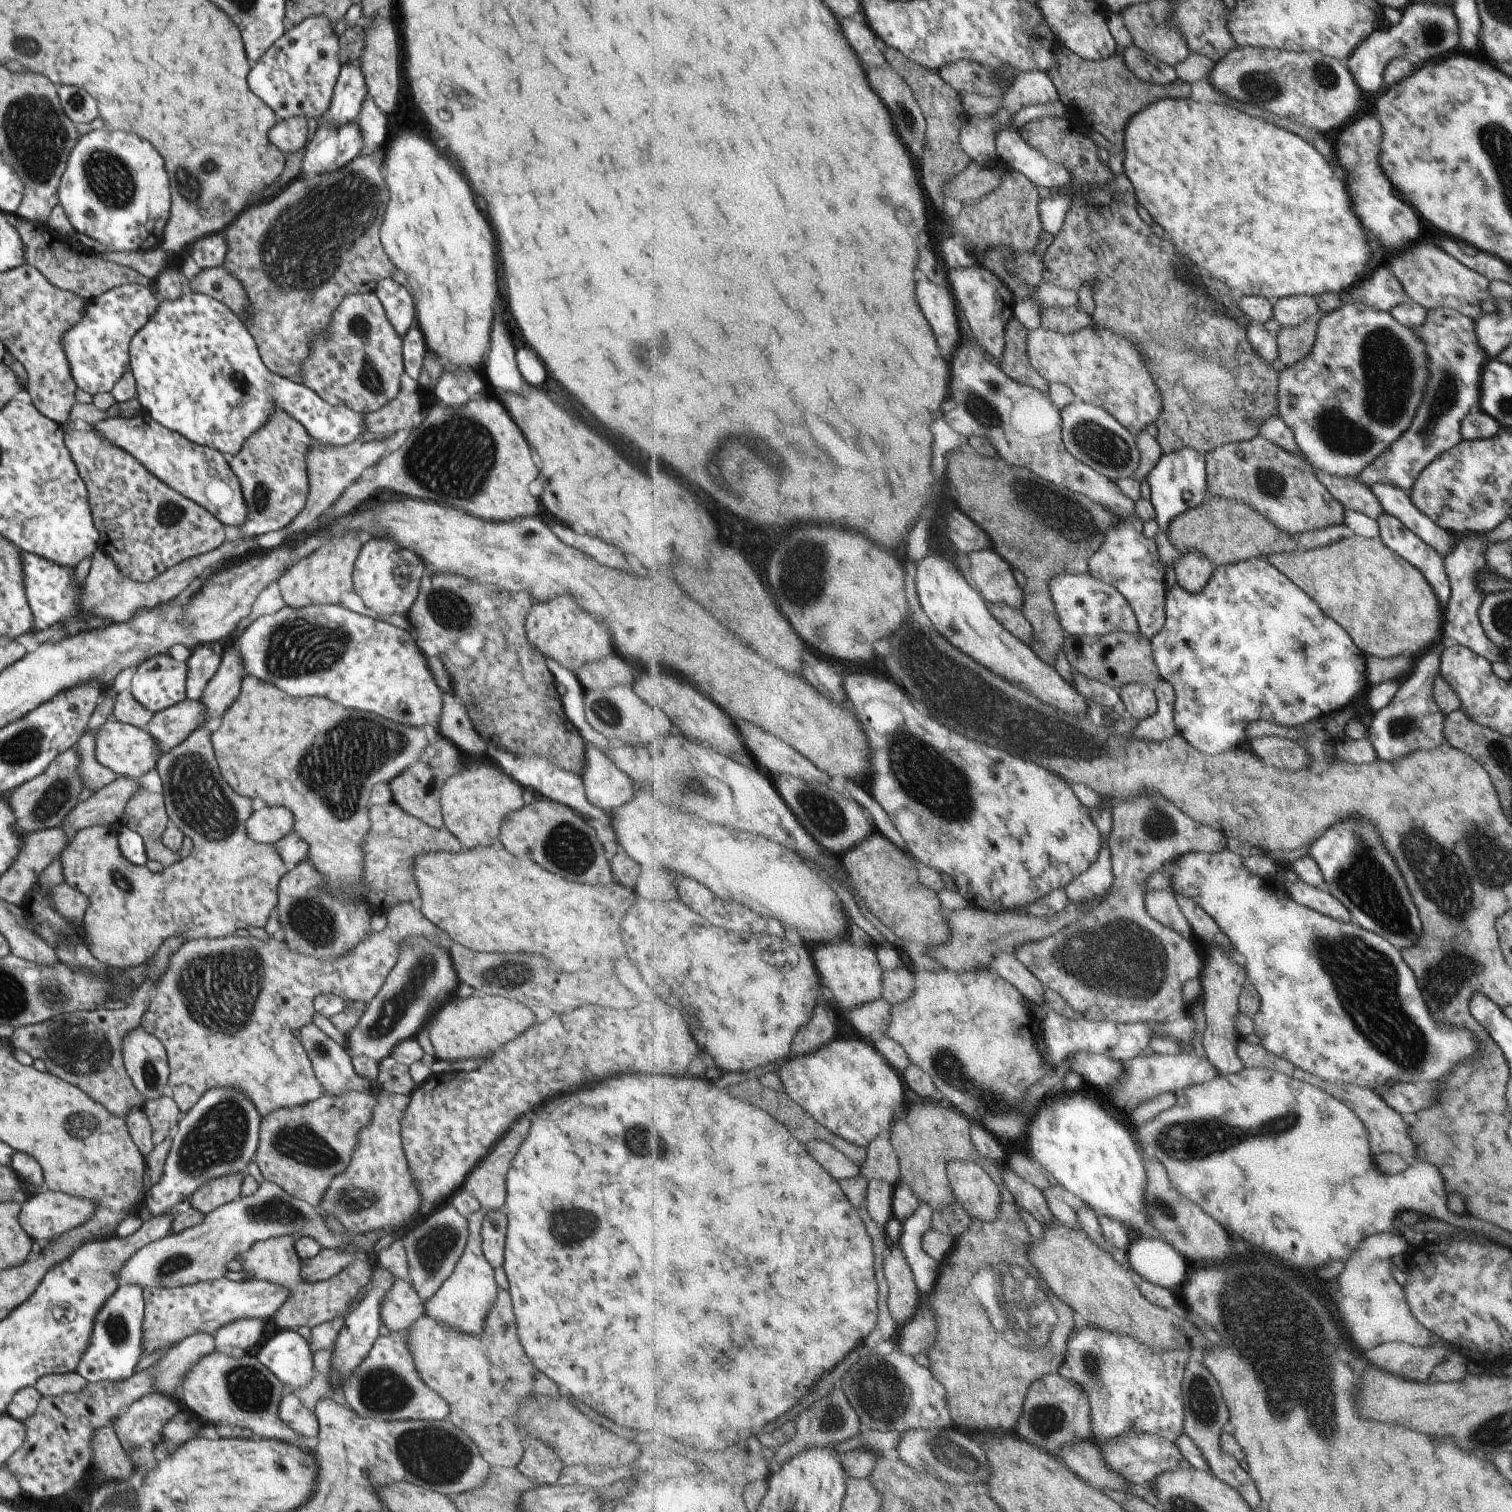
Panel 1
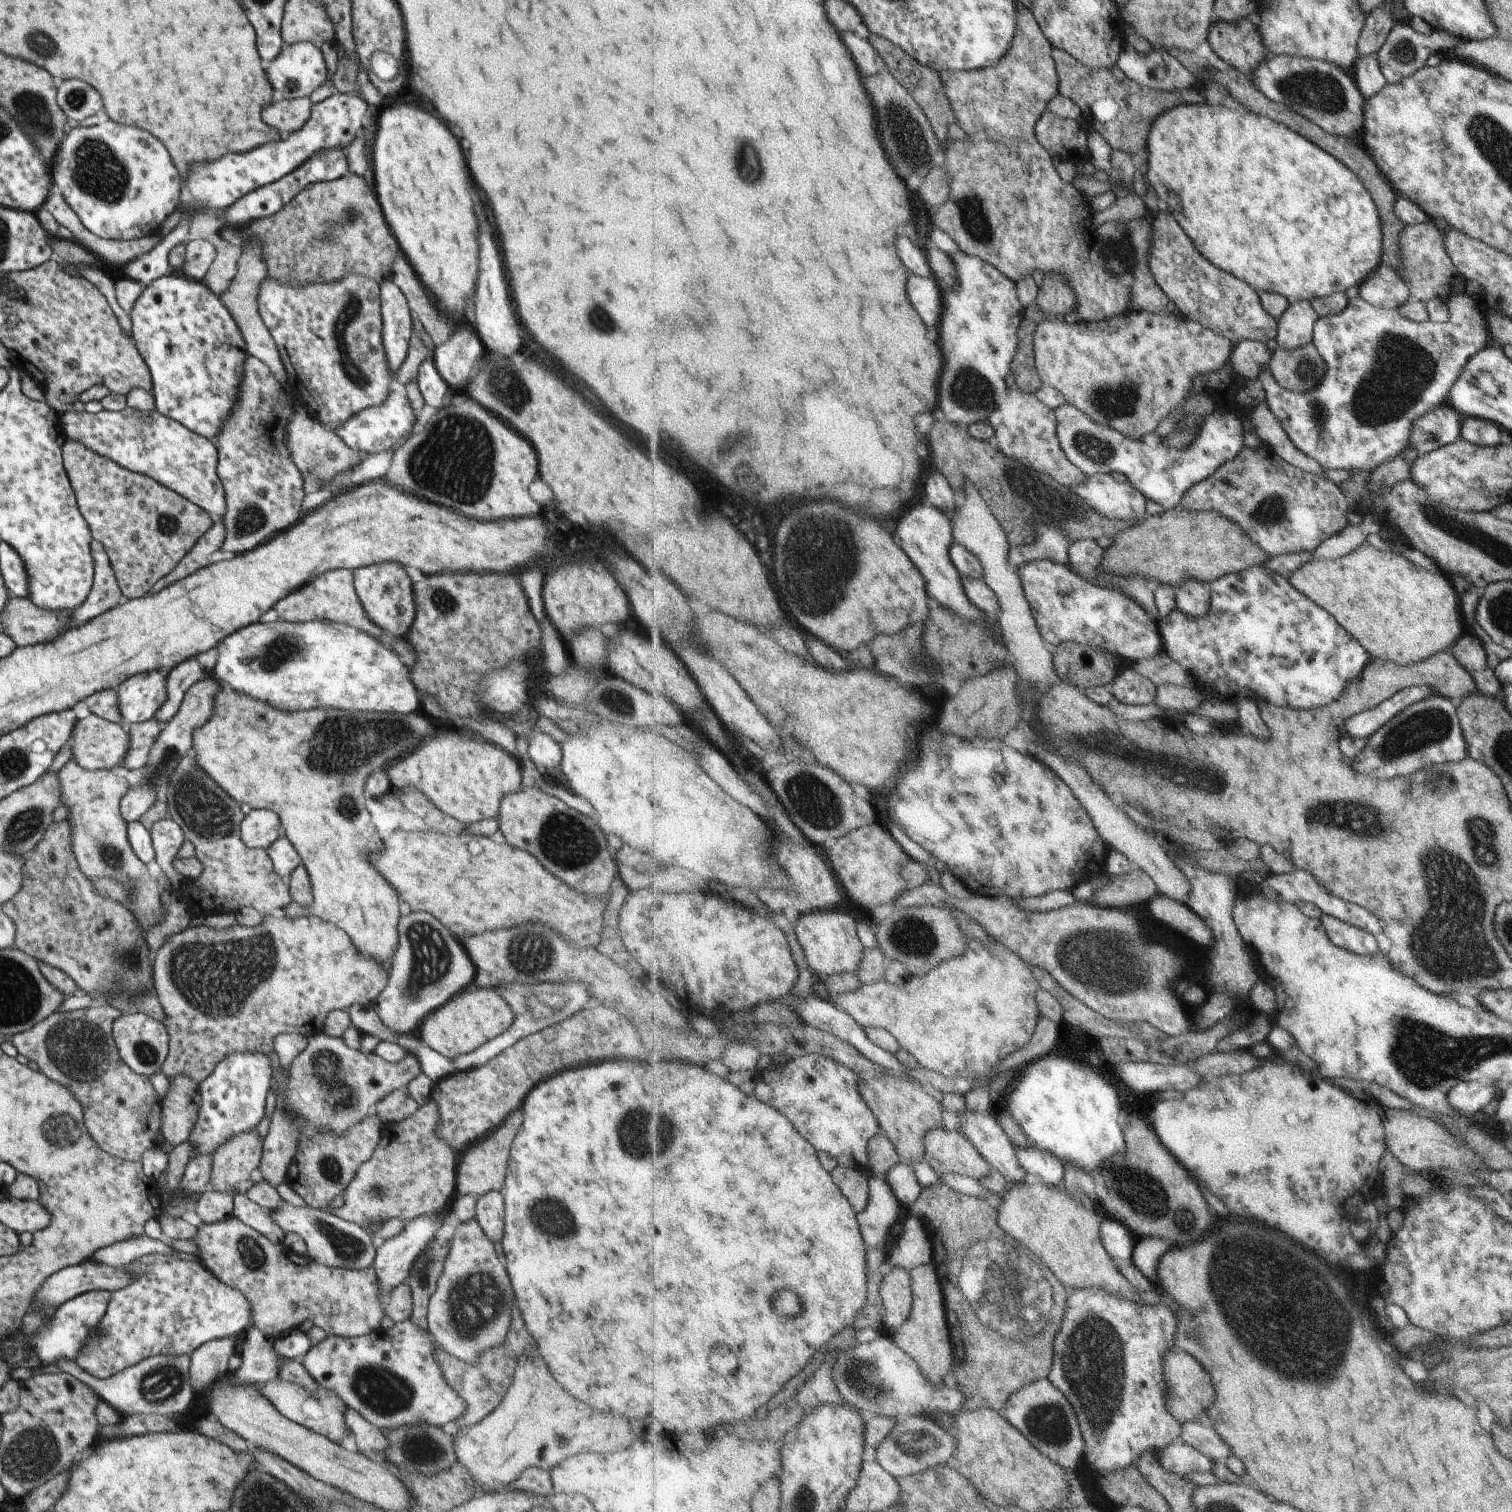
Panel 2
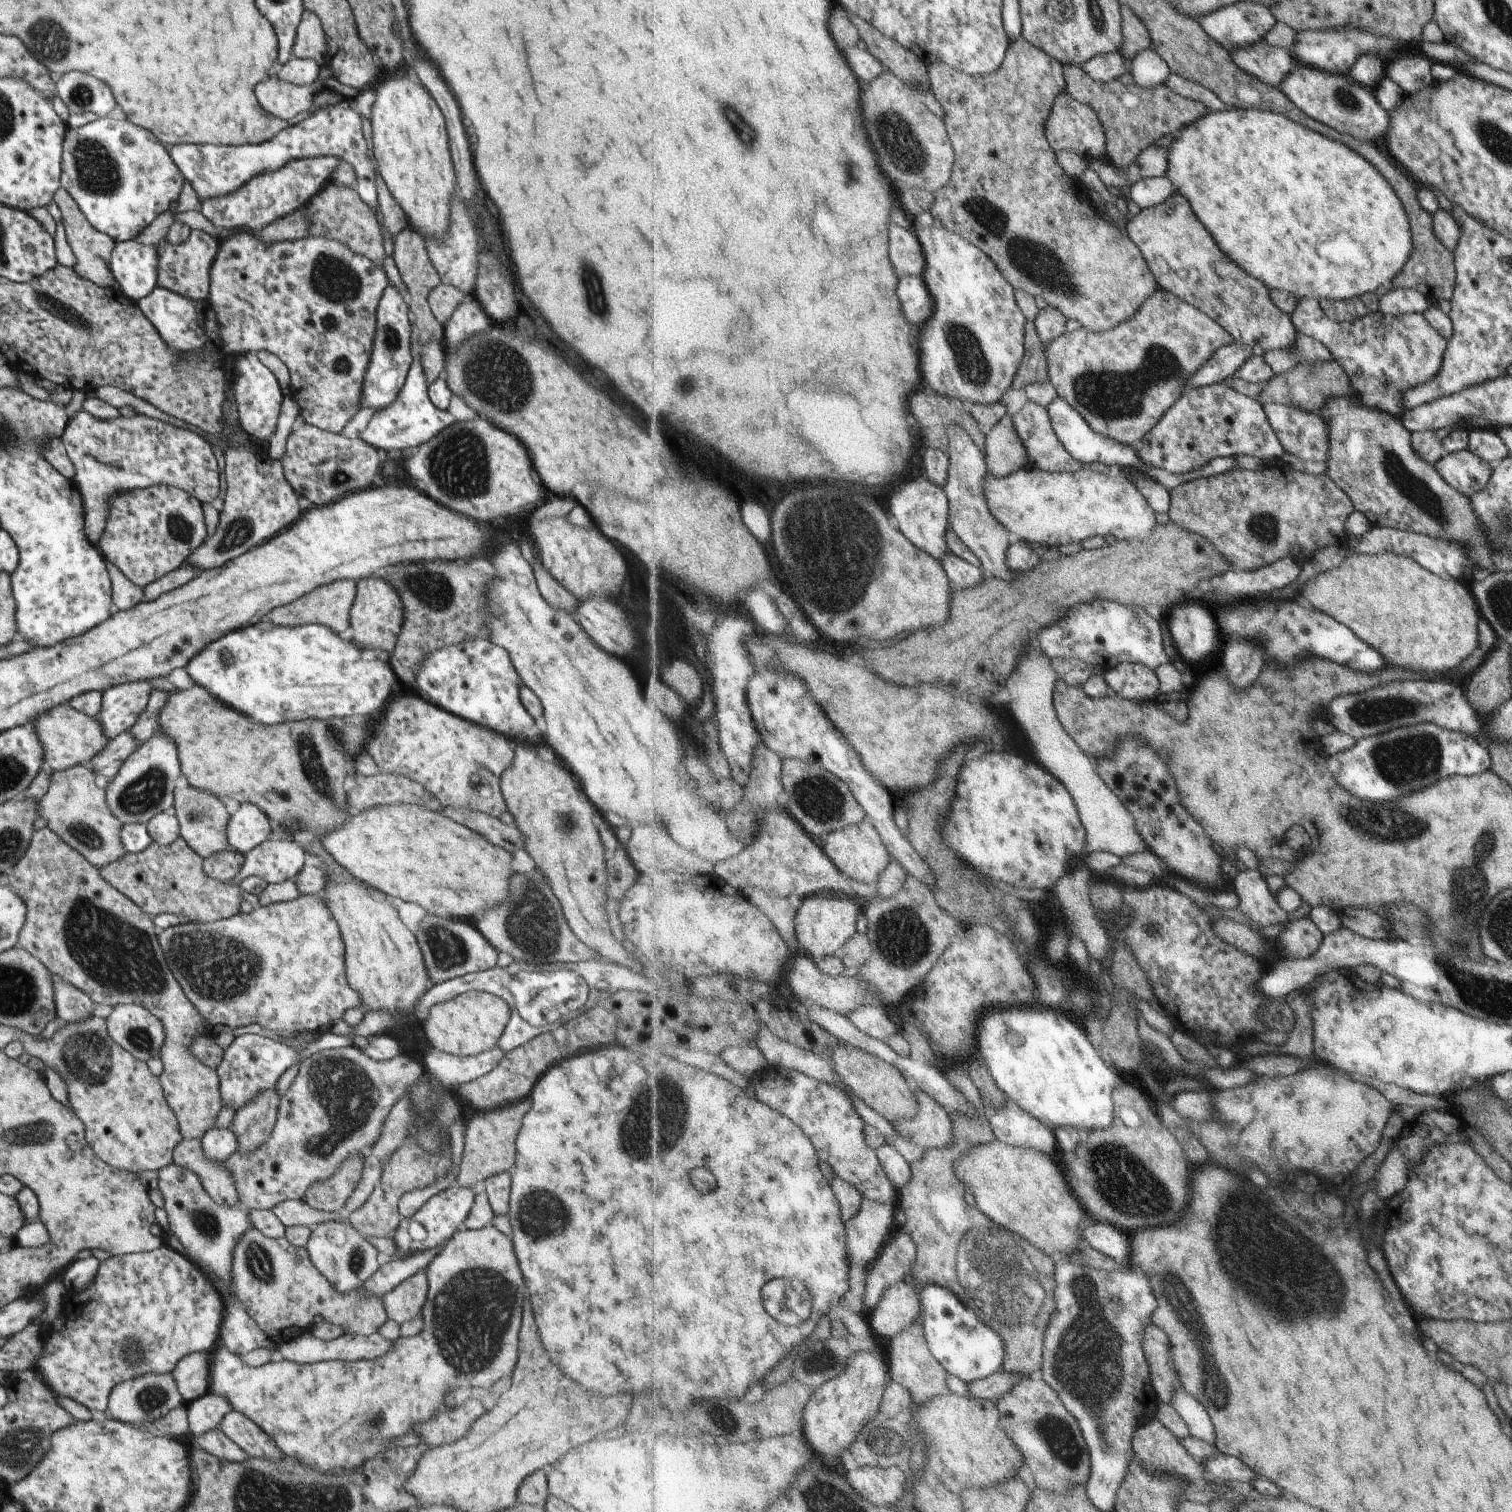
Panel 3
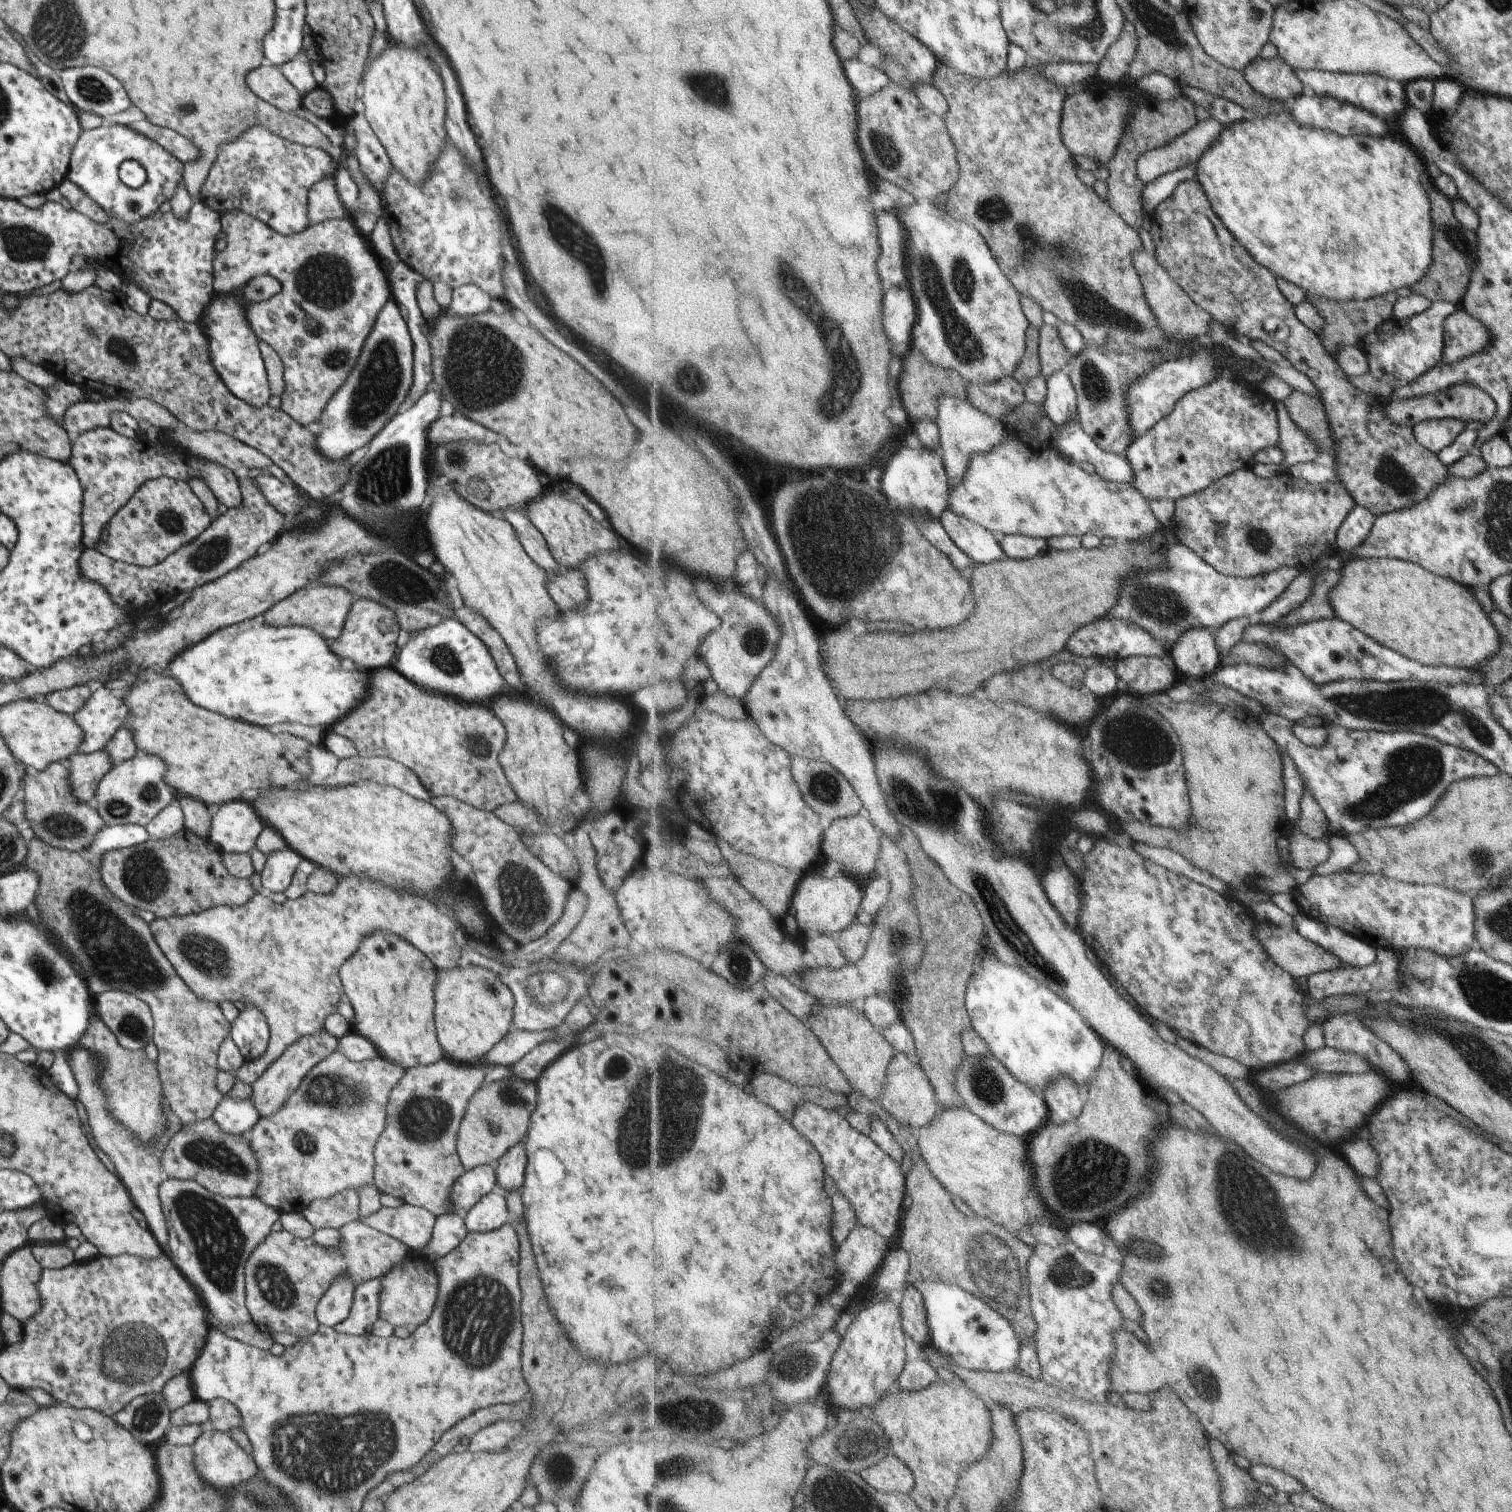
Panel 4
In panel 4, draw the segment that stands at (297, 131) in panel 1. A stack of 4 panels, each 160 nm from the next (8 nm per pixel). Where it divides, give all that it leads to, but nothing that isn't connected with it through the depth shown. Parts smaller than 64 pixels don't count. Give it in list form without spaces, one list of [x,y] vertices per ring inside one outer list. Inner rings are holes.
[[[264,62],[253,72],[249,72],[245,80],[253,94],[269,102],[271,106],[277,106],[279,110],[294,112],[302,105],[303,97],[293,89],[275,66]]]

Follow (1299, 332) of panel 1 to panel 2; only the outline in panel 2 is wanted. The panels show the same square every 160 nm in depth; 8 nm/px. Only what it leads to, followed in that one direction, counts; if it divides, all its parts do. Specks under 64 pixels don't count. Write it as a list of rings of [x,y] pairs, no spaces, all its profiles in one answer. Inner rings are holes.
[[[1312,343],[1293,350],[1279,346],[1270,370],[1281,388],[1297,392],[1311,392],[1327,374],[1327,366]]]

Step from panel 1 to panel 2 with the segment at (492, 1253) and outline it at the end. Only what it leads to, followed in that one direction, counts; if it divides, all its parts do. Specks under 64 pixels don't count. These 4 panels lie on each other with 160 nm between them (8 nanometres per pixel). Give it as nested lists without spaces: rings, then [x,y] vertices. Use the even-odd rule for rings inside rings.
[[[489,1190],[477,1199],[475,1220],[485,1238],[495,1243],[502,1240],[504,1228],[504,1205],[500,1190]]]

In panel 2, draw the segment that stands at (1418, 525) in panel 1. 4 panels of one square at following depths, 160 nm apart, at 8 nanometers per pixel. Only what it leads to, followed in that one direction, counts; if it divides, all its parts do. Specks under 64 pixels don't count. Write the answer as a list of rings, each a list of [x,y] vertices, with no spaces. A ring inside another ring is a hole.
[[[1469,293],[1456,294],[1447,302],[1449,316],[1445,323],[1417,323],[1396,310],[1370,306],[1358,297],[1349,298],[1341,313],[1315,317],[1312,344],[1323,358],[1327,374],[1323,374],[1321,382],[1311,392],[1281,388],[1270,368],[1259,374],[1257,380],[1266,390],[1271,412],[1279,418],[1293,443],[1313,458],[1322,470],[1372,472],[1377,466],[1393,461],[1412,441],[1416,422],[1441,403],[1467,363],[1488,345],[1488,325],[1483,322],[1481,311],[1473,302],[1474,298]]]

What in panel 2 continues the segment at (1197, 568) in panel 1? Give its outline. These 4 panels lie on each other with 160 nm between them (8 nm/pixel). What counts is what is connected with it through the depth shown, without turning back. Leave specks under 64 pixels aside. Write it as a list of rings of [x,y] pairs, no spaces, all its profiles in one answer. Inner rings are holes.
[[[1189,580],[1179,586],[1176,592],[1177,610],[1191,618],[1205,618],[1211,610],[1211,592],[1209,585],[1201,580]]]

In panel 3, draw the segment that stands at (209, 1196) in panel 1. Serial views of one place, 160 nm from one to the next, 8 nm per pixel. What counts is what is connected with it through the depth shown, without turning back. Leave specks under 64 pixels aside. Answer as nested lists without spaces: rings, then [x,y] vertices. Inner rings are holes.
[[[275,1086],[259,1092],[247,1104],[237,1108],[229,1128],[233,1128],[233,1136],[237,1140],[239,1152],[251,1152],[261,1142],[269,1138],[274,1126],[281,1094]]]

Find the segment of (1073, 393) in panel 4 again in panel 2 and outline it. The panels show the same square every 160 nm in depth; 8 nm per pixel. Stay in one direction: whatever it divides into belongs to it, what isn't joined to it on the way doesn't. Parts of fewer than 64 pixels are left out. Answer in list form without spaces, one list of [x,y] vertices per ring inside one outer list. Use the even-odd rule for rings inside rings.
[[[1068,404],[1055,411],[1061,447],[1075,466],[1079,466],[1087,476],[1111,472],[1123,474],[1146,499],[1161,505],[1167,512],[1180,509],[1185,494],[1193,486],[1212,477],[1245,448],[1241,420],[1237,416],[1231,418],[1231,412],[1215,412],[1207,416],[1197,442],[1189,444],[1189,450],[1175,450],[1163,443],[1151,448],[1143,440],[1125,436],[1109,426],[1101,426],[1084,411]]]

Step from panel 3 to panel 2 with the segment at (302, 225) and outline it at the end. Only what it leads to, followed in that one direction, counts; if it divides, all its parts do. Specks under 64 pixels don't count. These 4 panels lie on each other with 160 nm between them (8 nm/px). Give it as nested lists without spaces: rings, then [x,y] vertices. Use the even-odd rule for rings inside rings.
[[[250,237],[241,250],[241,254],[236,263],[235,275],[231,278],[227,288],[220,292],[218,298],[229,311],[231,318],[233,318],[237,328],[241,331],[241,336],[246,344],[245,347],[248,350],[248,354],[264,362],[274,374],[274,377],[280,382],[283,390],[286,390],[287,378],[284,366],[281,364],[276,344],[273,342],[272,336],[269,334],[267,328],[265,328],[257,310],[256,300],[259,285],[266,278],[266,266],[262,262],[260,243],[257,243],[256,239]]]

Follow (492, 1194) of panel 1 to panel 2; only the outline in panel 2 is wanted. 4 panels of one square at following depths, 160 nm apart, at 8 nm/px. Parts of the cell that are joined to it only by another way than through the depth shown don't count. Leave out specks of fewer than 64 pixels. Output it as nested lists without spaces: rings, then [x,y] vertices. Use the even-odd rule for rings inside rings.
[[[521,1108],[513,1110],[495,1129],[471,1143],[465,1150],[457,1173],[454,1174],[454,1191],[459,1195],[473,1195],[481,1197],[489,1190],[500,1190],[503,1187],[505,1170],[511,1151],[511,1142],[519,1130],[521,1124]]]

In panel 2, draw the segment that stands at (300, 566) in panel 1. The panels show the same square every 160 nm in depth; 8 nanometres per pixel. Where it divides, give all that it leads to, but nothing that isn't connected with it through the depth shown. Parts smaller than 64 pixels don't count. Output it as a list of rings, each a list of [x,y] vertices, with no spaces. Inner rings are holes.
[[[351,569],[327,570],[325,574],[319,574],[315,580],[309,580],[307,586],[301,586],[299,590],[293,590],[289,596],[281,598],[275,604],[275,612],[277,612],[279,620],[303,622],[311,619],[325,619],[326,621],[355,627],[372,635],[375,629],[372,622],[366,617],[359,598],[355,594],[352,574]]]

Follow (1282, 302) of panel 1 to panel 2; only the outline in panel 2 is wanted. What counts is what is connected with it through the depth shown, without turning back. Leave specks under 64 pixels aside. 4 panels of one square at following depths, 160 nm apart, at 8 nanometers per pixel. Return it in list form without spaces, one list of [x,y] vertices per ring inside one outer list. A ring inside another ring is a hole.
[[[1309,300],[1293,302],[1289,310],[1281,316],[1278,345],[1285,350],[1293,350],[1312,343],[1313,324],[1317,313]]]

